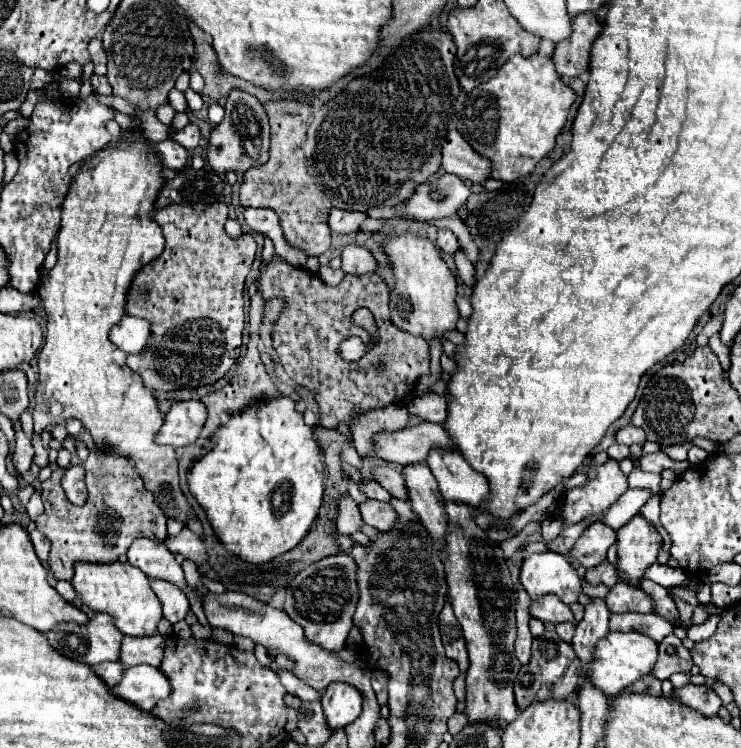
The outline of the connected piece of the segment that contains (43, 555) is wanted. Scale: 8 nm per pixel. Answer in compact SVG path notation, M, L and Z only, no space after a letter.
M35 530L35 532L31 532L31 542L35 546L35 552L37 552L39 560L45 562L47 560L47 554L49 554L49 540L39 530Z

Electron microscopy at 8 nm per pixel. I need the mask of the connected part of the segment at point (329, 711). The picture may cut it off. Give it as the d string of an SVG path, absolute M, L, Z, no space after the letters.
M335 682L321 696L323 712L327 718L327 726L331 730L341 730L351 724L361 714L361 694L349 684Z

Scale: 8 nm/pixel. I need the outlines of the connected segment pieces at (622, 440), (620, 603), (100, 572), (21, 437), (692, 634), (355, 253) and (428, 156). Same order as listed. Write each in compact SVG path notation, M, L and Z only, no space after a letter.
M629 424L629 426L625 426L625 428L621 428L617 432L617 442L619 444L627 444L627 446L631 446L631 444L643 446L645 444L645 436L643 436L641 428L635 428L633 424Z
M617 582L605 600L609 612L653 612L653 600L641 588L631 588L623 582Z
M77 562L71 584L93 612L107 612L125 636L151 636L157 632L157 624L163 618L161 604L151 590L147 576L143 576L139 568L121 562Z
M19 419L12 421L12 427L15 431L15 445L13 450L13 466L19 474L25 474L31 468L35 450L31 440L23 434L21 421Z
M719 612L715 614L715 616L709 616L701 626L691 626L689 630L687 630L687 638L691 638L693 642L703 642L703 640L707 640L711 634L713 634L713 630L715 630L715 622L719 620Z
M343 246L341 248L341 268L349 274L363 274L375 272L377 262L371 252L363 246Z
M425 26L417 32L417 36L413 36L417 40L403 40L401 44L395 46L395 50L379 50L379 54L369 60L369 72L361 74L357 78L353 78L335 98L331 98L329 102L317 106L309 106L305 102L295 102L295 100L271 100L265 102L263 108L269 116L269 126L271 126L271 150L269 150L269 160L267 164L263 164L263 168L253 168L251 172L247 172L243 176L243 184L241 184L241 204L245 208L271 208L281 222L283 234L287 238L287 242L295 248L301 248L307 252L307 256L321 256L329 246L331 246L331 228L327 228L327 212L331 208L343 208L343 210L353 210L353 212L365 212L371 206L395 206L399 202L403 202L407 196L411 196L415 192L415 188L423 182L427 182L433 174L439 172L441 168L441 146L443 140L447 136L447 126L449 126L449 118L453 118L453 106L461 94L459 82L455 78L453 72L453 58L455 58L455 44L451 34L447 32L447 28L441 26Z

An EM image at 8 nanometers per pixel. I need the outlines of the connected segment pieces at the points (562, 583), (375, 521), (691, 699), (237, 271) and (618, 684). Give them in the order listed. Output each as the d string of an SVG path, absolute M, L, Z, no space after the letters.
M557 552L527 556L521 566L521 584L531 600L555 594L563 604L573 604L581 592L575 568Z
M365 500L365 502L359 504L359 510L361 510L363 522L377 528L377 530L381 530L381 532L391 530L391 524L395 524L395 520L397 520L395 510L391 508L389 502Z
M687 684L681 690L675 690L675 696L689 708L701 712L703 716L715 716L721 708L719 696L709 686Z
M215 202L207 206L205 210L195 210L195 208L187 208L183 204L169 204L165 208L159 208L151 214L151 218L161 226L163 236L165 236L165 250L161 256L157 256L151 264L143 266L131 280L131 288L127 292L127 314L129 316L139 316L149 320L151 324L151 336L147 346L143 348L143 352L139 352L139 356L127 356L127 366L137 372L143 378L143 384L151 390L163 390L163 392L173 392L173 390L181 390L181 388L199 388L205 384L213 384L217 382L237 360L239 352L241 352L241 334L243 334L243 324L245 324L245 300L243 300L243 286L245 286L245 278L252 269L252 264L256 258L257 244L253 240L253 236L241 236L241 238L229 238L225 234L225 220L227 220L227 206L221 202Z
M609 632L595 646L593 662L587 666L587 676L601 692L611 696L619 694L641 676L651 674L655 662L657 662L657 642L653 642L649 636L643 636L639 632Z

